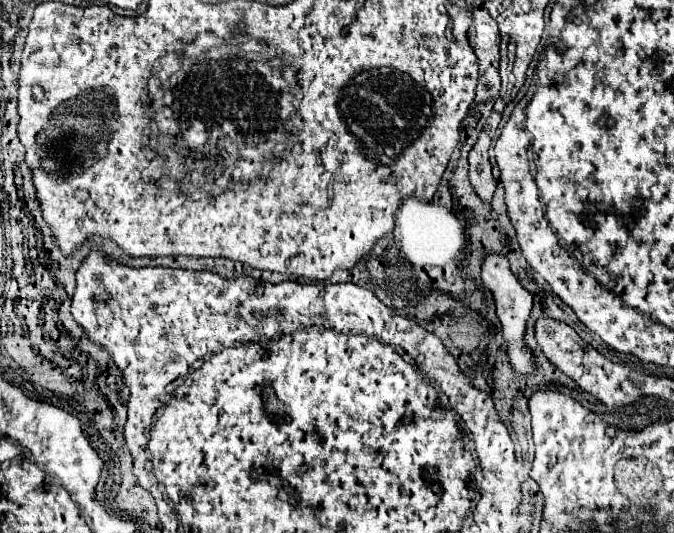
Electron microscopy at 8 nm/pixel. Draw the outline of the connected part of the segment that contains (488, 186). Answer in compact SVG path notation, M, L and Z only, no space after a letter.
M471 165L469 181L475 187L477 195L485 203L491 203L491 197L495 193L495 179L491 175L491 165Z

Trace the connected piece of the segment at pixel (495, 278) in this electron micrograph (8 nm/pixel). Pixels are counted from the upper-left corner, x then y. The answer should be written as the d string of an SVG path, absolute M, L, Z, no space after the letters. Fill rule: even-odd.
M487 253L485 255L485 259L481 263L481 279L483 279L483 285L493 293L493 299L495 299L495 305L497 305L497 317L499 317L499 321L503 325L503 335L505 335L505 341L507 341L507 353L509 353L511 365L513 365L513 369L517 373L521 373L521 375L527 377L535 369L533 353L531 353L531 349L523 341L525 323L527 323L527 319L531 315L533 295L513 275L507 257L505 255L499 255L499 253Z

